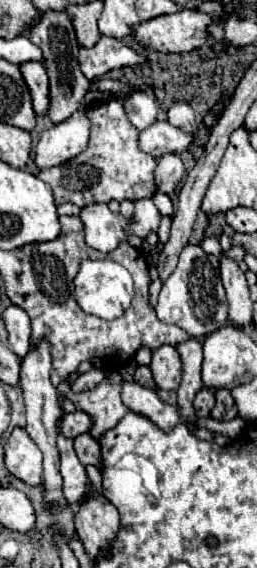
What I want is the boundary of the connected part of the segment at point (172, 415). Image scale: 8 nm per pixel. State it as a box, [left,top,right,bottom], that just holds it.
[122,381,182,431]

